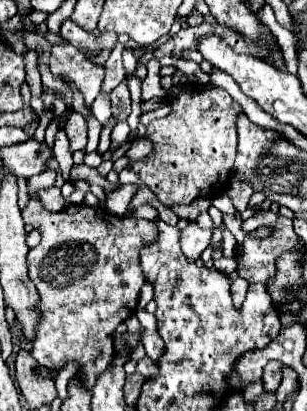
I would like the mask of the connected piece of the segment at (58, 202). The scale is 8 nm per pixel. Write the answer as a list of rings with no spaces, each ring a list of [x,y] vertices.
[[[51,186],[47,190],[39,190],[37,196],[33,196],[33,198],[39,200],[43,204],[43,208],[49,212],[61,212],[65,206],[65,198],[61,196],[61,190],[57,186]]]

